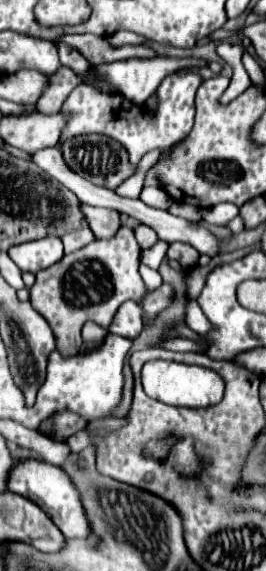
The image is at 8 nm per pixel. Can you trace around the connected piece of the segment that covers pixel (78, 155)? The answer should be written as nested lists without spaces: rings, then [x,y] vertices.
[[[104,135],[74,137],[72,141],[62,145],[62,155],[64,161],[70,165],[70,169],[84,175],[94,185],[102,185],[108,189],[116,189],[124,179],[128,179],[134,173],[134,167],[128,163],[128,153],[124,151],[124,147]]]

